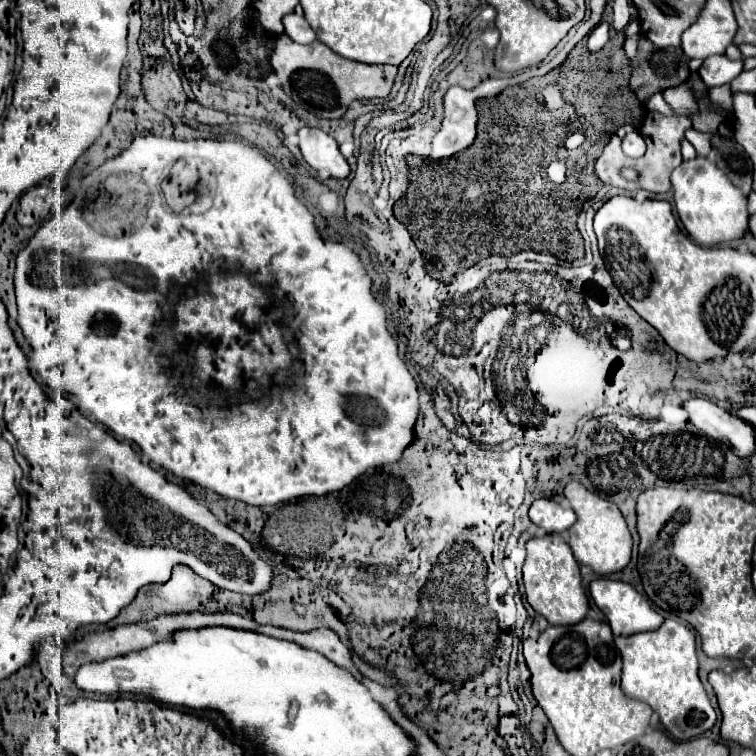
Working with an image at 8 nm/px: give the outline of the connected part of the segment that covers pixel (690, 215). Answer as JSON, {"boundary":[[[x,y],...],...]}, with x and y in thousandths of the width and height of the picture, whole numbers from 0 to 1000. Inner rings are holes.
{"boundary":[[[921,206],[915,212],[902,212],[902,217],[889,228],[889,251],[897,286],[923,325],[947,325],[979,315],[989,304],[989,278],[987,259],[979,249],[971,249],[966,238],[952,228],[952,222],[934,206]]]}

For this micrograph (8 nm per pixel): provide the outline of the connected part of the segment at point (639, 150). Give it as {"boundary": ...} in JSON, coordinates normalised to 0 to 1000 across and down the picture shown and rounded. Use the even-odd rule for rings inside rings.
{"boundary":[[[839,172],[839,175],[831,175],[825,183],[823,183],[823,198],[828,206],[833,209],[847,209],[852,201],[854,201],[854,190],[849,185],[849,180]]]}

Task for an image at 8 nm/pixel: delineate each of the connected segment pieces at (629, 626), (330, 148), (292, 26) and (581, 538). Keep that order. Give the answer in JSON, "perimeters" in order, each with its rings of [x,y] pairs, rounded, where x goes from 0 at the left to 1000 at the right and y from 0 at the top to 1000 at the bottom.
{"perimeters":[[[[791,765],[780,772],[780,788],[783,788],[786,799],[802,815],[812,841],[833,841],[833,839],[841,839],[841,836],[868,833],[878,823],[878,817],[870,810],[865,810],[860,804],[860,799],[828,770],[817,770],[817,767],[807,767],[807,765]]],[[[397,169],[394,183],[394,196],[415,225],[431,225],[439,235],[458,235],[463,230],[463,220],[450,204],[447,190],[439,180],[423,169]]],[[[389,16],[378,19],[373,24],[373,32],[376,32],[376,45],[381,45],[394,58],[413,58],[418,53],[418,45],[410,37],[410,32],[399,21],[394,21]]],[[[754,638],[746,646],[746,656],[751,659],[757,675],[762,677],[765,688],[751,701],[754,704],[754,725],[759,728],[759,735],[767,746],[775,746],[786,751],[791,762],[804,762],[812,757],[820,757],[831,749],[836,735],[836,706],[815,672],[812,664],[804,664],[786,651],[778,651],[767,638]]]]}

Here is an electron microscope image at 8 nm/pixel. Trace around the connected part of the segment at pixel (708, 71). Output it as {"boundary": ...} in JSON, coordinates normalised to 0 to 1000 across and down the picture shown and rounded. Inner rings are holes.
{"boundary":[[[952,71],[952,74],[942,74],[934,77],[923,93],[926,103],[931,106],[931,111],[939,114],[955,114],[960,108],[968,108],[984,90],[981,79],[966,79],[963,74]]]}

